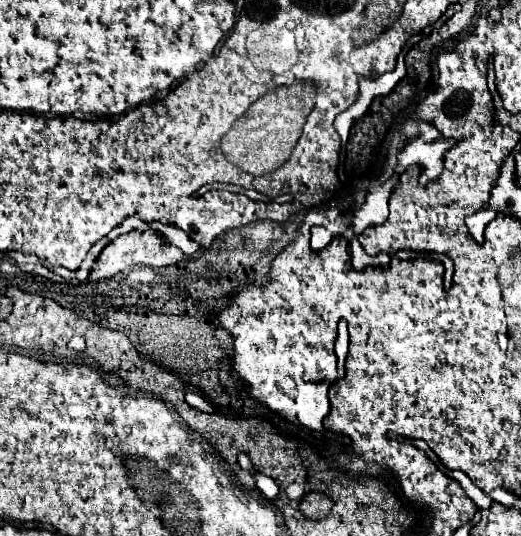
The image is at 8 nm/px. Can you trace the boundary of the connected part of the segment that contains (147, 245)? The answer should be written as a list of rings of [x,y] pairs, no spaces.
[[[129,232],[129,234],[119,236],[115,242],[111,242],[111,244],[101,252],[99,260],[95,262],[95,266],[93,266],[91,274],[89,274],[89,280],[95,282],[95,280],[111,278],[111,276],[119,274],[121,270],[125,270],[125,268],[129,268],[129,266],[135,266],[135,264],[161,268],[161,266],[179,264],[181,260],[183,260],[183,252],[181,252],[179,248],[175,248],[175,246],[163,244],[157,234],[153,234],[153,232]]]

